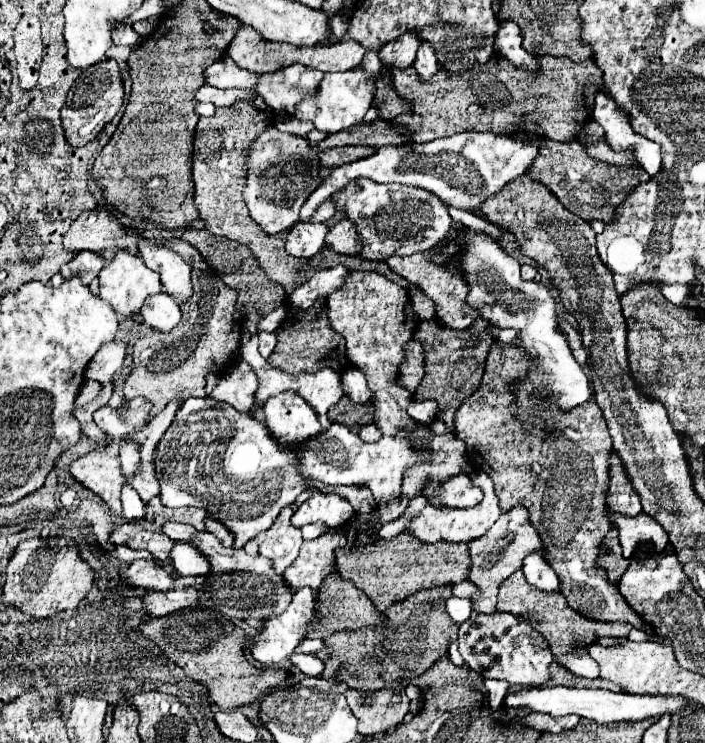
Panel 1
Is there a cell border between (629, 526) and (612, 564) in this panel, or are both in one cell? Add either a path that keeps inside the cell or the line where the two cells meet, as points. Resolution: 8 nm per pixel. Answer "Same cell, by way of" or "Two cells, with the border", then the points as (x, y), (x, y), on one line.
Two cells, with the border (611, 526), (618, 526), (619, 540), (620, 545), (622, 546), (623, 556), (626, 556), (627, 558), (632, 558)

